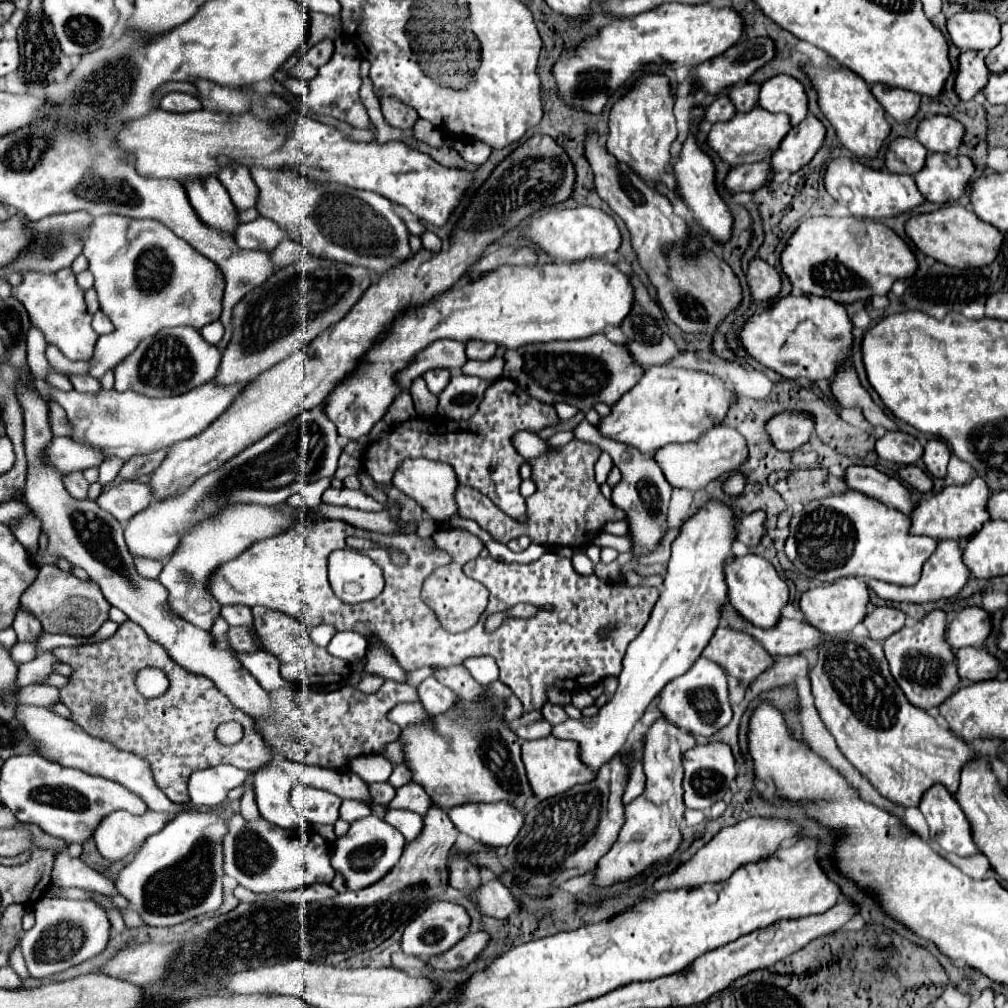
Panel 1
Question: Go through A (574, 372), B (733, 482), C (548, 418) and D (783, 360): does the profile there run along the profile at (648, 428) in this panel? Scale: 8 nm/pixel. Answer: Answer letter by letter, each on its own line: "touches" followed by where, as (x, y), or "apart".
A: touches (629, 388)
B: apart
C: apart
D: apart

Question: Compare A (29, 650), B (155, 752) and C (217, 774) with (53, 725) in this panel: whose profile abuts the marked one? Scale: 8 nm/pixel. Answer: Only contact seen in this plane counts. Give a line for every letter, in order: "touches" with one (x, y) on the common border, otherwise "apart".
A: apart
B: touches (134, 754)
C: touches (194, 805)

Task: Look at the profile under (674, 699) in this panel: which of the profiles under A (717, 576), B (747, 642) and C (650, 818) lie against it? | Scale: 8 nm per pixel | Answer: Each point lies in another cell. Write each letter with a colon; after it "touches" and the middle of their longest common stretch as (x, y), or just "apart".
A: touches (675, 678)
B: touches (715, 662)
C: touches (681, 728)

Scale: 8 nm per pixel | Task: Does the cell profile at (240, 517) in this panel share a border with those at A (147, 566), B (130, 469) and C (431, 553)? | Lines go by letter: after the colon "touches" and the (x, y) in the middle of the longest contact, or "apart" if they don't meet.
A: touches (161, 570)
B: apart
C: touches (247, 548)

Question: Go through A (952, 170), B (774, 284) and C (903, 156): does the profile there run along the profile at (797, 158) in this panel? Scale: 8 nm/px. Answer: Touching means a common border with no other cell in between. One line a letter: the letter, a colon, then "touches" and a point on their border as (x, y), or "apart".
A: apart
B: apart
C: apart

